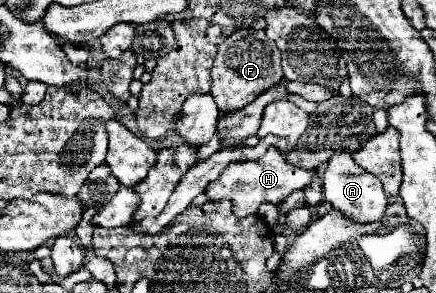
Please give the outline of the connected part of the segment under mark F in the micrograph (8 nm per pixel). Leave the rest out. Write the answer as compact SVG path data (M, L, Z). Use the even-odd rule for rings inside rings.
M248 27L234 31L226 41L220 43L212 67L212 95L216 99L218 109L222 113L238 111L248 103L252 103L260 93L274 87L284 77L280 61L282 61L282 53L276 47L276 43L258 41L256 29Z

